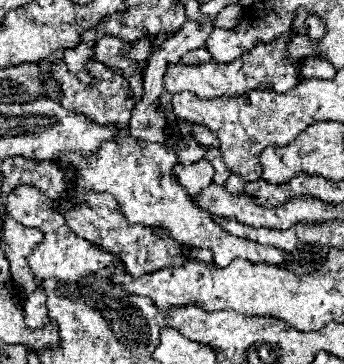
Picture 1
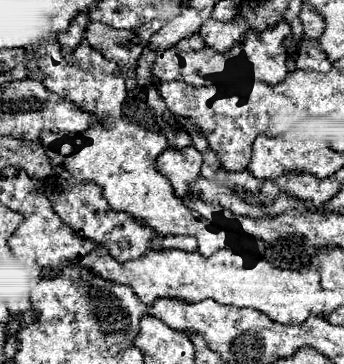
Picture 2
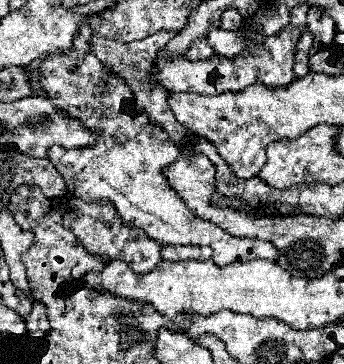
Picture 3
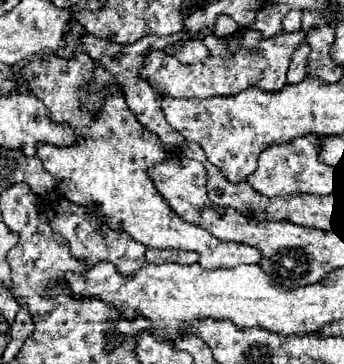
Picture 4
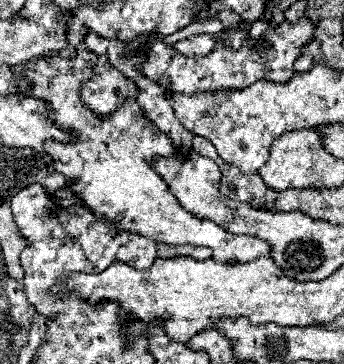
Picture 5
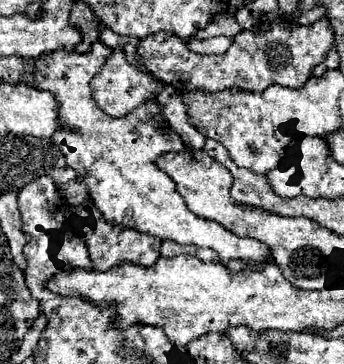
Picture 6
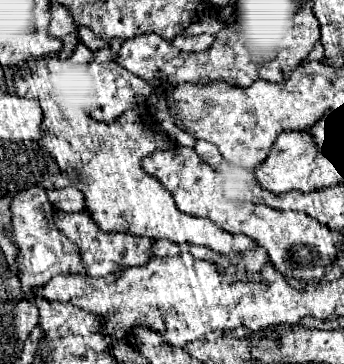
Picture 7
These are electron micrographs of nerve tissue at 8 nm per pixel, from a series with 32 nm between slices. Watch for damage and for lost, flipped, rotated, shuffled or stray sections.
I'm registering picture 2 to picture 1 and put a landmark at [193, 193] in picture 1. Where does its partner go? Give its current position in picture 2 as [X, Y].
[180, 182]

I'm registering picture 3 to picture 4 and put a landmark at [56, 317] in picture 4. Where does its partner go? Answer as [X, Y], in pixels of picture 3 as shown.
[71, 317]

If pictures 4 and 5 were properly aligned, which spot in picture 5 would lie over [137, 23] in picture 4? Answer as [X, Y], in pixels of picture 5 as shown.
[142, 20]

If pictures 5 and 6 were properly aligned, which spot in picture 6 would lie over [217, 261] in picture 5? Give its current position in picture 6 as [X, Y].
[222, 263]

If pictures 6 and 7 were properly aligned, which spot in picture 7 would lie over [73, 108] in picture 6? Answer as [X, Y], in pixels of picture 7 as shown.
[60, 114]

